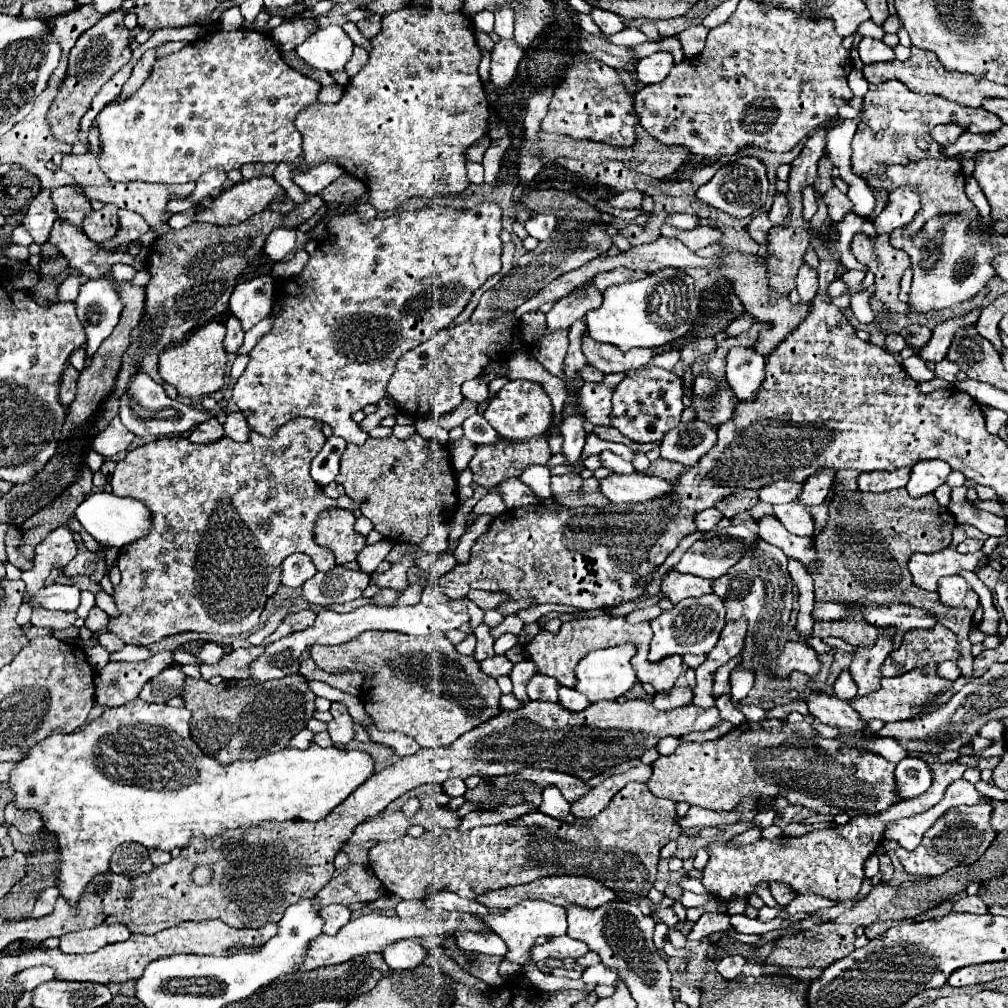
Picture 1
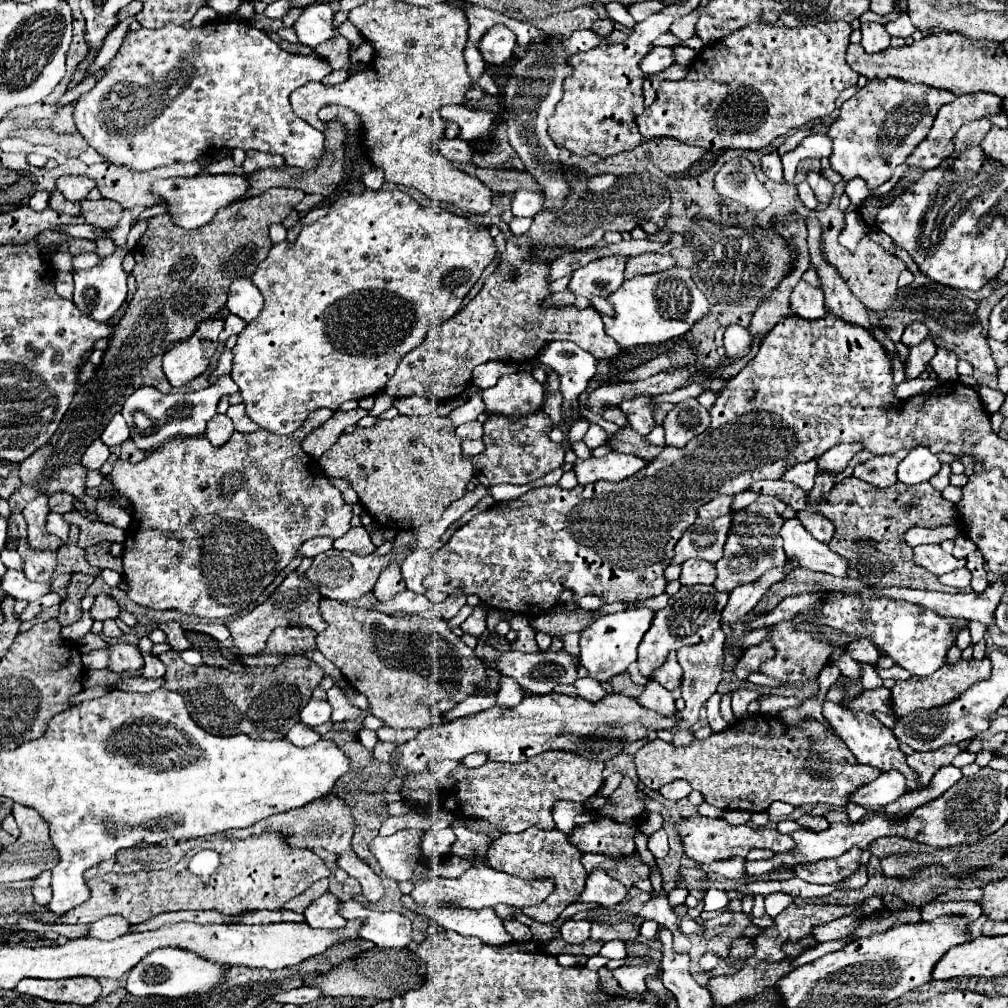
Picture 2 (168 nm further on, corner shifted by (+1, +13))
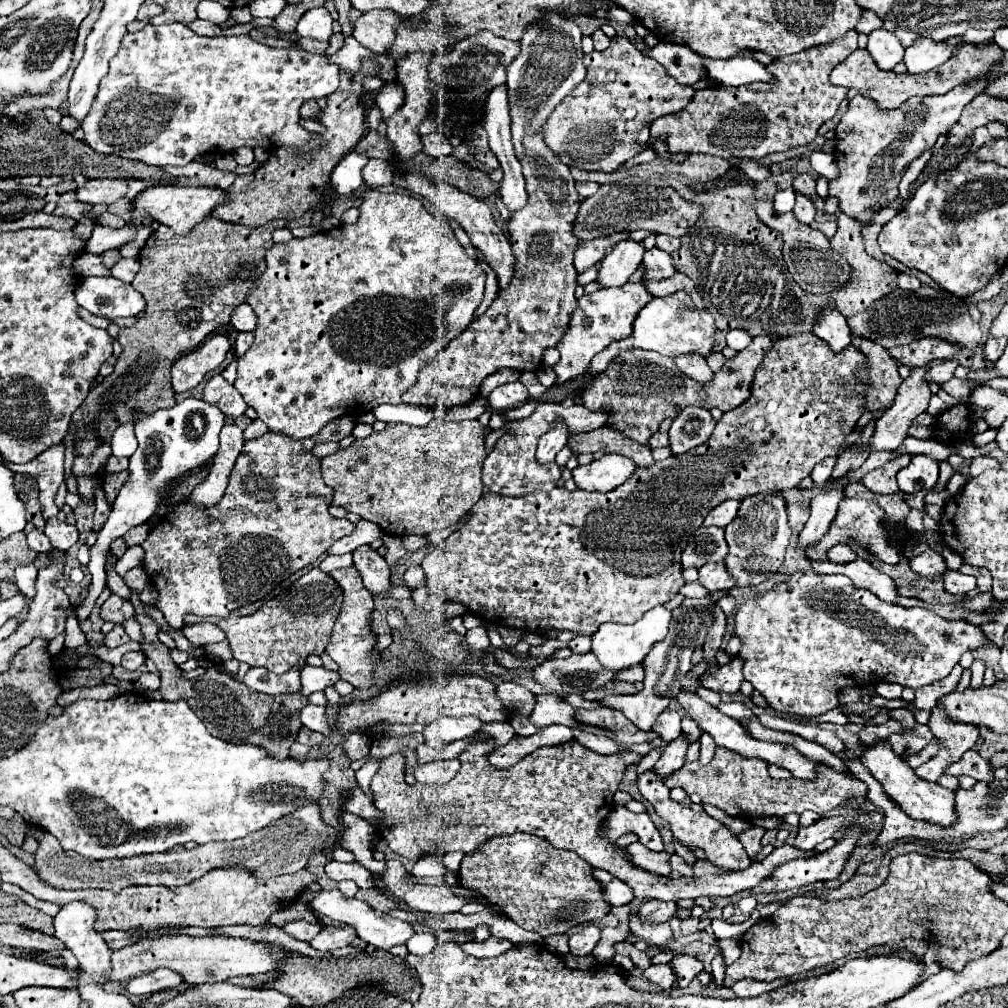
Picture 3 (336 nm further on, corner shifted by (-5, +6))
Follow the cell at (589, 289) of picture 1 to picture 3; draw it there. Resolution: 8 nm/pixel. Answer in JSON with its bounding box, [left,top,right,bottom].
[599,241,643,287]

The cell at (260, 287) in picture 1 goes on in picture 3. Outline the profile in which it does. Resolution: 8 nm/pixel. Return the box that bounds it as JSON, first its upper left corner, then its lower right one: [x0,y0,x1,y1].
[231,303,257,331]

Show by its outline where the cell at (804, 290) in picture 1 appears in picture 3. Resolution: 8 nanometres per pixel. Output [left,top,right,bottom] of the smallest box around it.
[813,309,851,353]

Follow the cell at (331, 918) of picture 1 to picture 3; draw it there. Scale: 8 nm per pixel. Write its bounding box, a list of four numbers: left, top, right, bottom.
[309,925,355,953]

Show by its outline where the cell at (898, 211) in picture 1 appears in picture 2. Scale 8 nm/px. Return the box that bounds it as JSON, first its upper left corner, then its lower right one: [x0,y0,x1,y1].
[905,92,1001,172]

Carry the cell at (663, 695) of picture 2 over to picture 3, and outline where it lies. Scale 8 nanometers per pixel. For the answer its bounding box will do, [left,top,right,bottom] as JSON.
[653,709,681,743]

